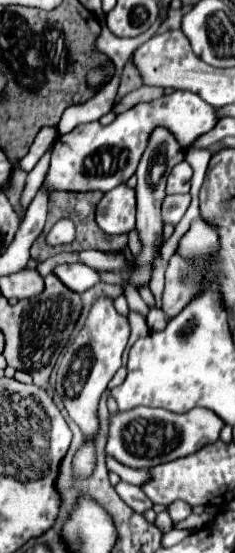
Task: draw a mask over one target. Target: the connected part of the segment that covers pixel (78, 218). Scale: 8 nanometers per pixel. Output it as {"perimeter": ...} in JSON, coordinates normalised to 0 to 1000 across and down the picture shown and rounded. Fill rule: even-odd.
{"perimeter":[[[387,345],[387,349],[234,349],[217,353],[209,360],[209,392],[200,392],[200,407],[183,414],[183,436],[149,436],[140,447],[132,447],[132,465],[166,468],[166,472],[191,472],[200,465],[226,465],[260,454],[353,454],[353,450],[430,450],[430,454],[515,454],[532,450],[540,443],[540,425],[455,425],[438,421],[421,410],[413,410],[413,400],[404,400],[404,374],[413,367],[430,363],[438,349],[421,345]],[[251,396],[302,396],[319,403],[319,414],[328,414],[328,429],[311,439],[285,439],[285,443],[200,443],[191,439],[191,429],[209,421],[209,414],[251,400]]]}

